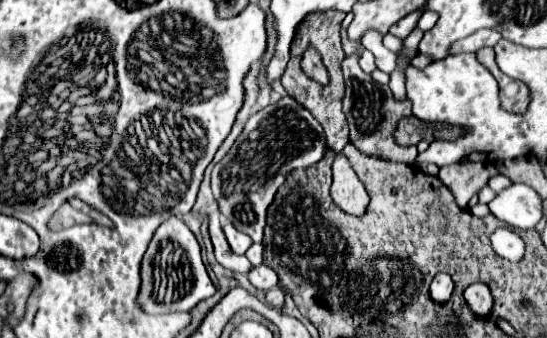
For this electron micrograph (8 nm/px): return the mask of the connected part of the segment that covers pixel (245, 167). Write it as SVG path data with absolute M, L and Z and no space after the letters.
M285 96L279 102L261 108L247 120L229 154L213 168L211 190L215 200L219 202L221 214L237 230L249 234L253 242L261 242L265 214L277 190L293 170L317 164L325 152L325 134L309 134L307 108L295 102L291 96Z

